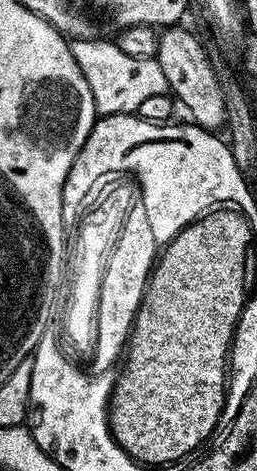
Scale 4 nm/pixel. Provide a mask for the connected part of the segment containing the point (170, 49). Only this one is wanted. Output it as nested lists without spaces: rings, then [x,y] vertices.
[[[182,25],[167,27],[158,37],[158,64],[164,69],[164,77],[169,94],[173,95],[179,104],[186,106],[197,126],[205,131],[217,132],[218,127],[227,126],[227,111],[225,109],[225,95],[216,77],[216,70],[212,67],[210,52],[207,44],[202,44],[190,31],[185,31]]]

